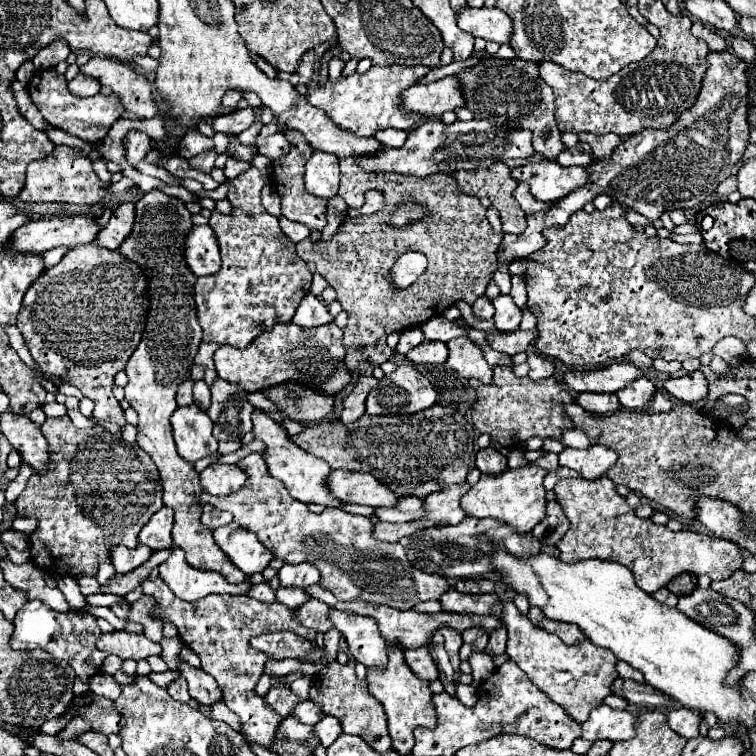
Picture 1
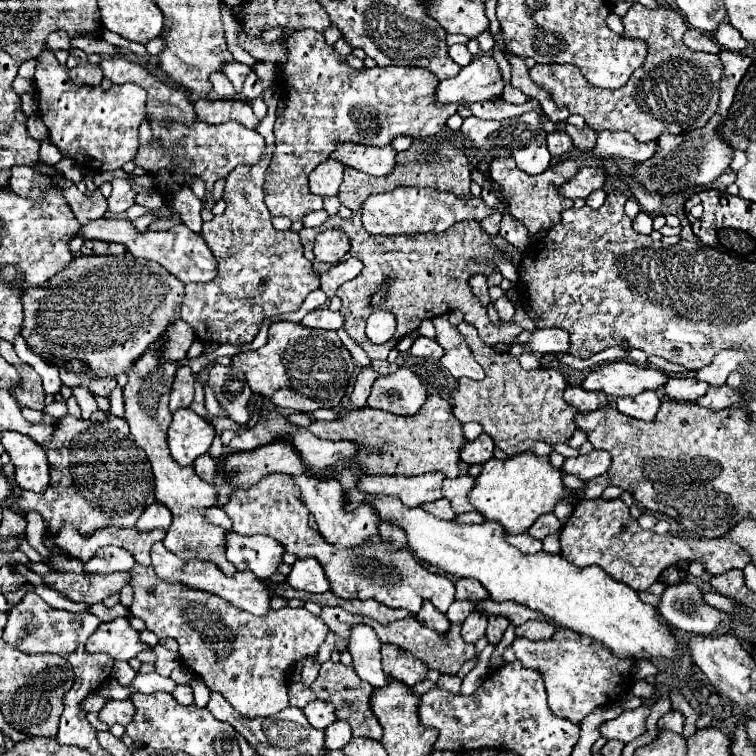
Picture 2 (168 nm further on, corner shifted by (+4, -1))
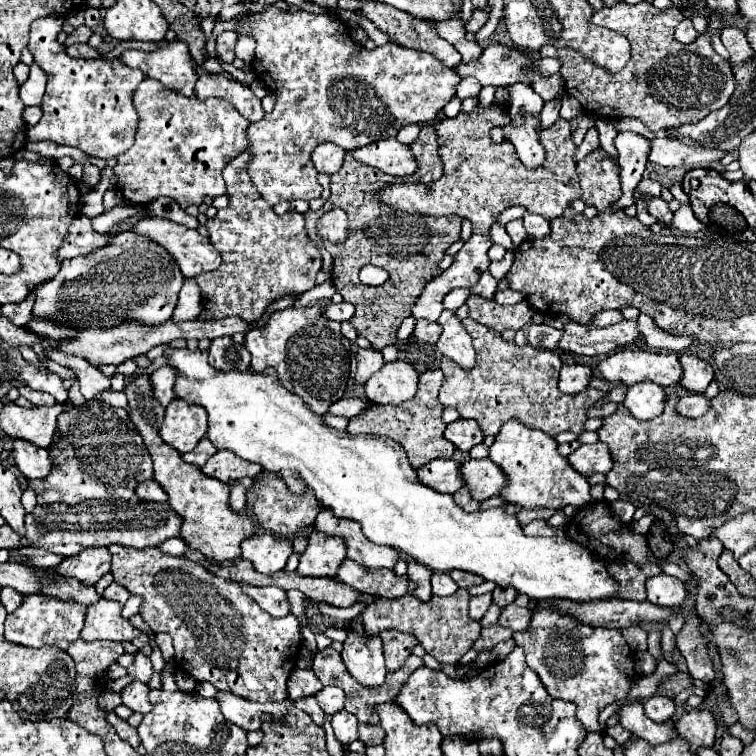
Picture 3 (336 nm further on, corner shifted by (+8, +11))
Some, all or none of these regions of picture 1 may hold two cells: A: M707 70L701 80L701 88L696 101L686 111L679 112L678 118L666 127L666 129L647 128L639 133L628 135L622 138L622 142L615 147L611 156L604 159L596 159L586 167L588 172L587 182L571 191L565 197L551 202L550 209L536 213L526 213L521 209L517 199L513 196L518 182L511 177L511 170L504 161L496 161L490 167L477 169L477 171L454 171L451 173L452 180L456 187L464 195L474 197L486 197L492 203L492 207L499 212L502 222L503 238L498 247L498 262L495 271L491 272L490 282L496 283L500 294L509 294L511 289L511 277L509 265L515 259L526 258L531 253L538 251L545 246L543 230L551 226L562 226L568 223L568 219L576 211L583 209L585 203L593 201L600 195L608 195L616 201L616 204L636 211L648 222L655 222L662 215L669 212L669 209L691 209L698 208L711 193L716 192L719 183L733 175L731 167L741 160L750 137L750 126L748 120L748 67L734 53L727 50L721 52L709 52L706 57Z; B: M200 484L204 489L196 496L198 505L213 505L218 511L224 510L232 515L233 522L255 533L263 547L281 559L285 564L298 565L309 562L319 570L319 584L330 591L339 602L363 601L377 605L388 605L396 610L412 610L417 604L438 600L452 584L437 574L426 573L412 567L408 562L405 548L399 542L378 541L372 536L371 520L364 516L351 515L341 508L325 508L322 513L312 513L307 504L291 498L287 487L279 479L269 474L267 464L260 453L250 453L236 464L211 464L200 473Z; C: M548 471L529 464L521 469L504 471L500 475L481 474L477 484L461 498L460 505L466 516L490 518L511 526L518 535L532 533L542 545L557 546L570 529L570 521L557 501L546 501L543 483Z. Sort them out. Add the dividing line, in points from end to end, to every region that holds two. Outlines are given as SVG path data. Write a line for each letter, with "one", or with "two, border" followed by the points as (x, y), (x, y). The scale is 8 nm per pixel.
A: two, border (526, 215), (525, 227), (520, 232), (504, 234)
B: two, border (236, 465), (249, 476), (249, 480), (236, 493), (224, 497), (203, 490)
C: two, border (546, 501), (545, 514), (531, 531)

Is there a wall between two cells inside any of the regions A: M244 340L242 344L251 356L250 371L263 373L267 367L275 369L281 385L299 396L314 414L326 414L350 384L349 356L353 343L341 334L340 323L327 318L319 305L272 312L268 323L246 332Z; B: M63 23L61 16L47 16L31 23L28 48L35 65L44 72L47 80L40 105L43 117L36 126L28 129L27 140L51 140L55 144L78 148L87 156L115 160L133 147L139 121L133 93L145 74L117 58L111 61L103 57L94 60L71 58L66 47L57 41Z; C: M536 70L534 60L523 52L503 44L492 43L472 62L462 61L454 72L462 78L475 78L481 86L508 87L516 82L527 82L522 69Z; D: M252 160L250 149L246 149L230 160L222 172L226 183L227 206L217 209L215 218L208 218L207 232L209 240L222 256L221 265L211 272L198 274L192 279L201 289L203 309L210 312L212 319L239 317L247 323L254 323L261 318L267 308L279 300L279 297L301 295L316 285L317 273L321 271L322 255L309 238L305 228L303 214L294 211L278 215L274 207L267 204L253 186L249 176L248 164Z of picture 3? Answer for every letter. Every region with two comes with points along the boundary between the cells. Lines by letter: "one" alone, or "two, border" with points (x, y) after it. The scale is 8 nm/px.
A: one
B: one
C: one
D: one

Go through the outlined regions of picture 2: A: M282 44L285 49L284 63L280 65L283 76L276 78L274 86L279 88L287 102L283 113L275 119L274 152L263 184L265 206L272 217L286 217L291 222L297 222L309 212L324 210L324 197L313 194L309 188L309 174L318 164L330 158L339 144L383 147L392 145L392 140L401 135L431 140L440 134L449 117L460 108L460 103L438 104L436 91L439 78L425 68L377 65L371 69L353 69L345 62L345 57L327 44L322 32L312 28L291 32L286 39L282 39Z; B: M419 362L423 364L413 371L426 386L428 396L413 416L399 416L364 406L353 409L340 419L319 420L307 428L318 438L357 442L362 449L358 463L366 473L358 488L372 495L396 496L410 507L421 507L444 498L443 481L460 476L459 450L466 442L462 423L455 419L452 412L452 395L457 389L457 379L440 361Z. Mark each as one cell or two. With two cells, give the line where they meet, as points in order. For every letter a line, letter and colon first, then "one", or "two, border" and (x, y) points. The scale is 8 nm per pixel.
A: one
B: two, border (366, 475), (419, 475), (427, 471), (439, 470), (446, 478)

